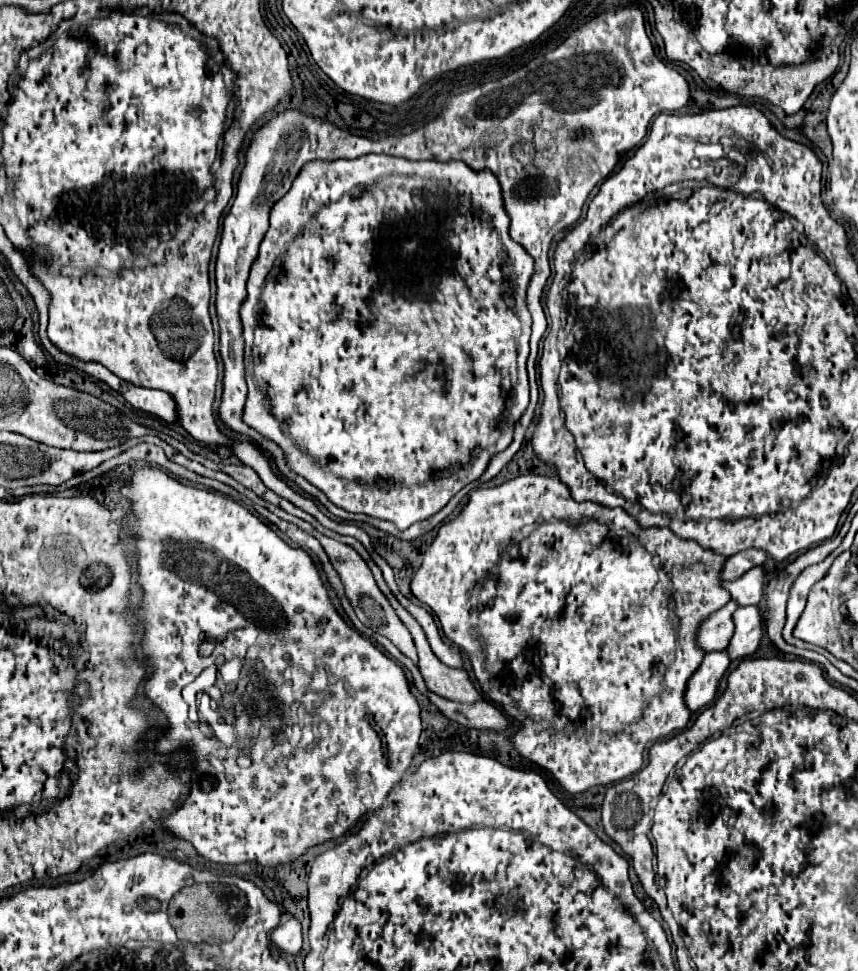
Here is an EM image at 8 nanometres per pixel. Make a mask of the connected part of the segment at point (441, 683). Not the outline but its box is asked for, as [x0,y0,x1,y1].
[345,538,481,702]

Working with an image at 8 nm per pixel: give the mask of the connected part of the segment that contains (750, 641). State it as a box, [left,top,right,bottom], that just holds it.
[727,606,763,660]

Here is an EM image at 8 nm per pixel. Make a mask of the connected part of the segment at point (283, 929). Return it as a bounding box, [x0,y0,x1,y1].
[271,918,303,954]

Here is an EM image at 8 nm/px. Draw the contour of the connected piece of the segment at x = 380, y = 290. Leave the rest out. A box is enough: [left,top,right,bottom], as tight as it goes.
[239,154,535,530]

